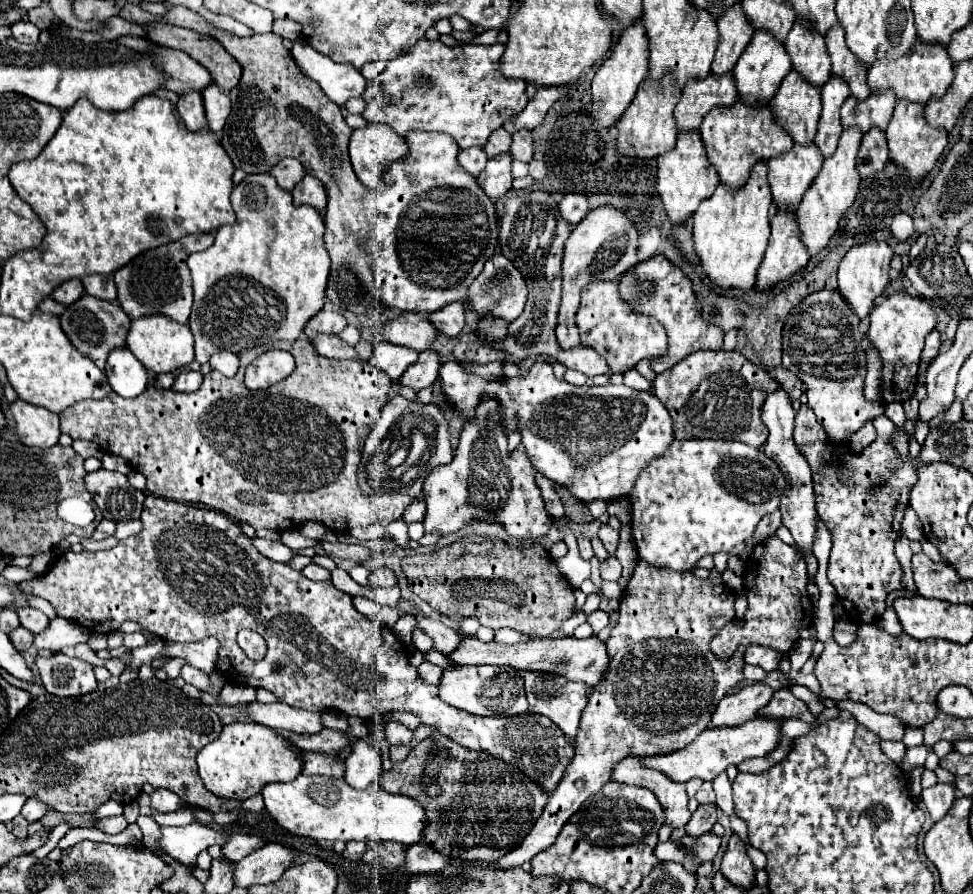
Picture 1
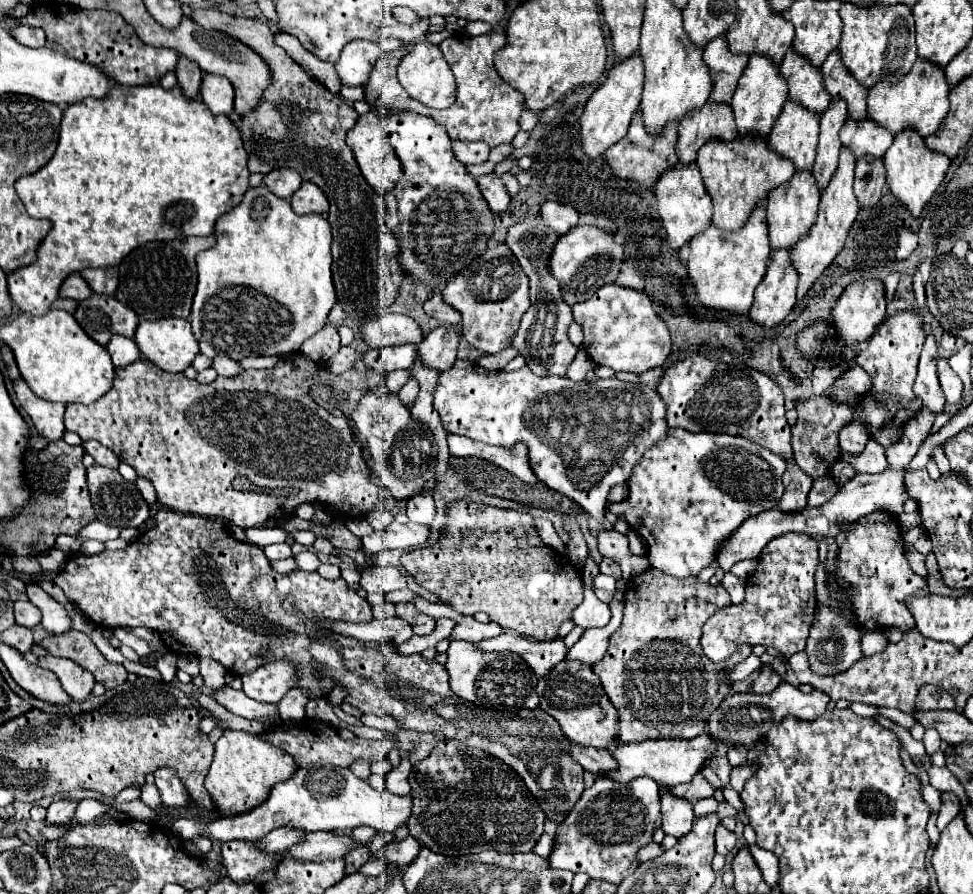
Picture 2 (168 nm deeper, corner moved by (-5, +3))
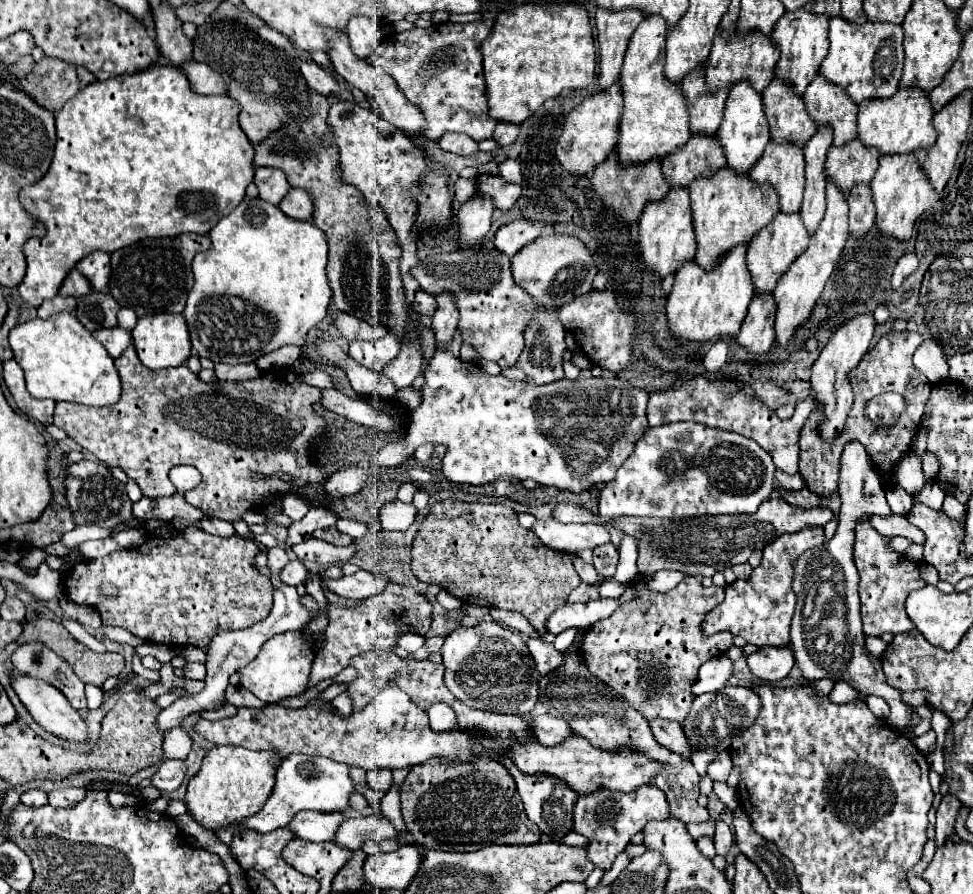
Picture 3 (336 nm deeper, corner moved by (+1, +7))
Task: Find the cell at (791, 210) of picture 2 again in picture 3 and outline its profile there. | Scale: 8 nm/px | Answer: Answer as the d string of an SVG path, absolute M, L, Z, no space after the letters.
M777 211L773 221L753 237L747 249L747 267L753 277L755 293L773 293L777 279L787 271L789 263L793 263L793 259L807 249L807 243L809 243L809 231L805 229L799 211L797 213Z

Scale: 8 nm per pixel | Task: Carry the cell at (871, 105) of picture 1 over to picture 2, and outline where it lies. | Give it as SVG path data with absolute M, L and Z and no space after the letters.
M847 119L839 133L839 141L845 149L853 151L855 159L861 159L867 155L881 159L885 151L891 147L893 137L891 133L887 133L887 129L875 127L875 123L871 123L869 119L863 119L863 121Z

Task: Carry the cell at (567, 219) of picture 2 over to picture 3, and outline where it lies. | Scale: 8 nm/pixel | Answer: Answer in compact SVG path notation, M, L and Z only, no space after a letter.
M517 219L511 221L503 227L499 227L499 231L495 233L493 245L505 253L505 255L515 255L521 247L525 247L527 243L531 243L533 239L537 239L545 227L551 225L547 221L531 221L531 219Z

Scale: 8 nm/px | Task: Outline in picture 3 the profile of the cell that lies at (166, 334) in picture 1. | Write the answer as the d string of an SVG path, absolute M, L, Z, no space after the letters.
M159 313L153 317L141 317L131 331L133 335L133 345L135 351L141 359L141 363L149 369L167 369L167 367L179 367L183 365L189 355L191 355L191 341L189 341L189 331L185 325L183 315L173 315L173 313Z

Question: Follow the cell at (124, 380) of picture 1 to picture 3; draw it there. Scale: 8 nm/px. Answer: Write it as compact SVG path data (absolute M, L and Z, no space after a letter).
M111 327L105 331L95 331L93 337L103 343L107 353L117 359L129 345L131 345L131 333L125 331L123 327Z

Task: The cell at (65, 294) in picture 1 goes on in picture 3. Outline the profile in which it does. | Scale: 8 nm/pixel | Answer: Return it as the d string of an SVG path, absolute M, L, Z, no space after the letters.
M73 269L67 277L65 277L65 281L63 281L63 285L61 285L61 289L59 289L59 295L63 295L63 297L83 297L83 295L87 295L91 291L91 285L89 285L89 281L77 271L77 269Z

